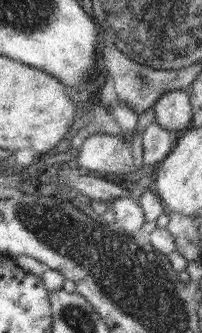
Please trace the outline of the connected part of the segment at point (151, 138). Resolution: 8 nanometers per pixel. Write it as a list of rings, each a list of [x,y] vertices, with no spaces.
[[[156,121],[145,129],[142,141],[144,165],[149,168],[159,165],[175,146],[173,134]]]

